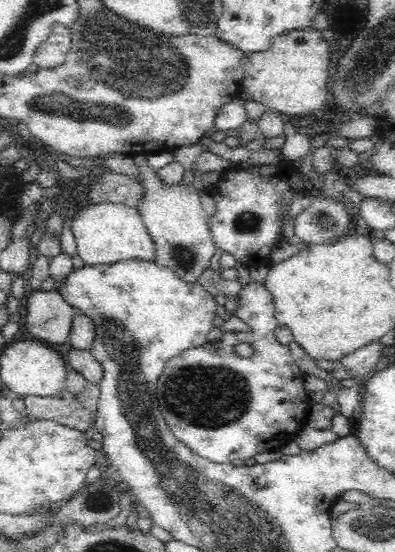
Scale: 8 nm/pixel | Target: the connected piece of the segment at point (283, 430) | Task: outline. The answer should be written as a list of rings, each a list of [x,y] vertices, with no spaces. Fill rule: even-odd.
[[[251,279],[251,282],[247,282],[247,284],[242,286],[241,290],[239,290],[237,298],[239,298],[239,300],[237,300],[237,302],[239,302],[239,306],[237,306],[237,317],[249,327],[249,332],[223,332],[223,336],[221,336],[219,340],[216,339],[212,342],[206,341],[206,343],[201,346],[188,348],[187,350],[172,356],[165,363],[161,376],[159,376],[158,379],[158,388],[156,389],[156,396],[158,403],[160,404],[161,413],[163,413],[166,423],[173,433],[175,433],[177,439],[181,440],[182,443],[185,443],[187,447],[191,448],[193,453],[219,464],[232,463],[233,460],[239,459],[248,463],[255,454],[259,454],[259,452],[265,452],[266,450],[280,450],[281,447],[293,440],[299,429],[305,426],[306,414],[310,407],[310,396],[304,386],[307,377],[304,372],[299,369],[299,366],[295,364],[293,357],[291,357],[290,347],[281,343],[280,340],[277,340],[274,333],[274,330],[279,323],[276,320],[276,313],[274,312],[273,295],[269,293],[264,282],[257,282],[256,280]],[[239,344],[249,344],[249,346],[253,348],[253,354],[251,354],[249,358],[239,356],[234,349],[237,348]]]

